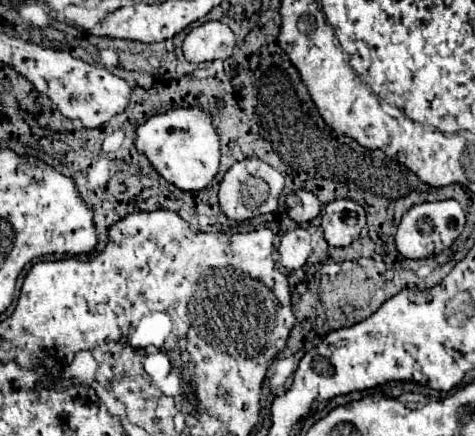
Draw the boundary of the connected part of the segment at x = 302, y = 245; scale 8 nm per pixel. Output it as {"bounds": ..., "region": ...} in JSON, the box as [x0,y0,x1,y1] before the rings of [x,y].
{"bounds":[281,227,311,271],"region":[[[297,227],[295,231],[289,231],[283,235],[281,245],[281,265],[291,271],[291,269],[301,269],[311,255],[311,235],[307,229]]]}

